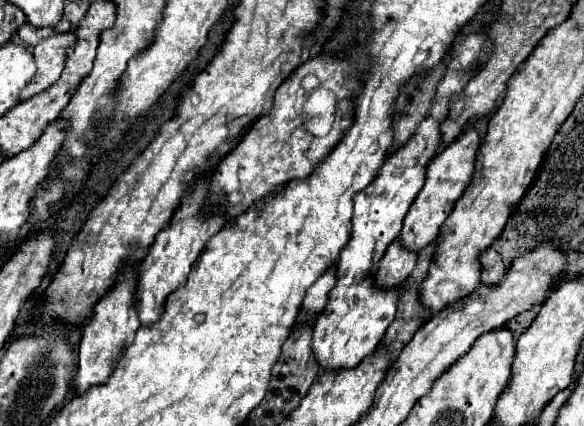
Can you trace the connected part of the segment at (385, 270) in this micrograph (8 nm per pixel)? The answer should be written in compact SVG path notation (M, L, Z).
M393 241L387 247L387 251L385 251L375 275L373 275L375 285L381 287L381 289L399 287L411 275L413 267L415 267L415 261L417 261L415 253L403 251L399 241Z

